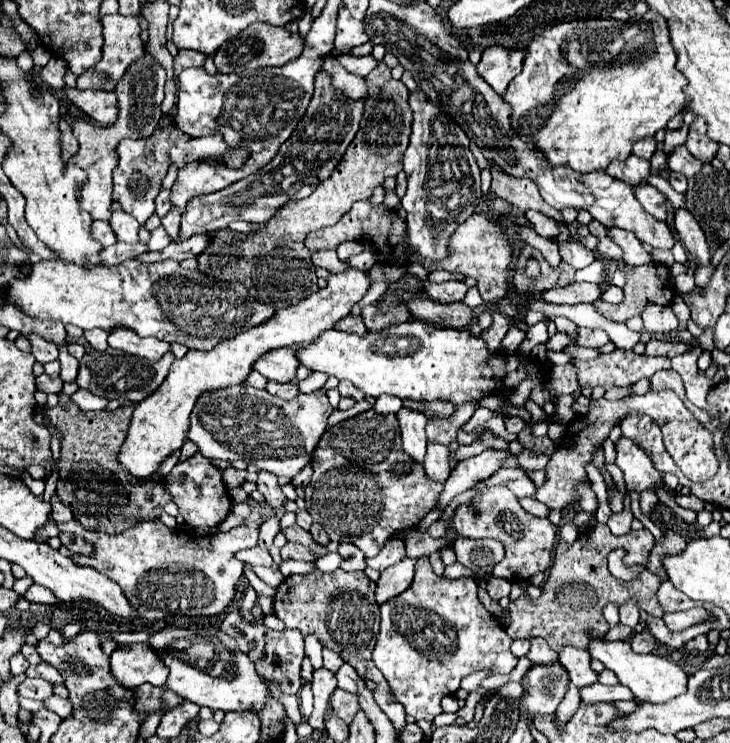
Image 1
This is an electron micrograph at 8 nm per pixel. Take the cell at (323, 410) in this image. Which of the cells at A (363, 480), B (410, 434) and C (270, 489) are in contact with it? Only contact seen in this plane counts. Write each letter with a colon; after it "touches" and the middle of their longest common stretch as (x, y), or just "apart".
A: touches (317, 445)
B: apart
C: touches (269, 472)

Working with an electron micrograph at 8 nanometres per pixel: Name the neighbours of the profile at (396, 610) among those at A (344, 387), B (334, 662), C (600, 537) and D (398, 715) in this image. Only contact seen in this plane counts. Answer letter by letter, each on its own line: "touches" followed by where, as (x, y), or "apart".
A: apart
B: apart
C: touches (507, 633)
D: touches (380, 670)

